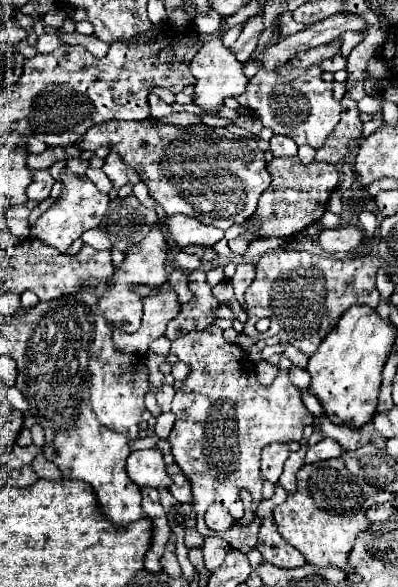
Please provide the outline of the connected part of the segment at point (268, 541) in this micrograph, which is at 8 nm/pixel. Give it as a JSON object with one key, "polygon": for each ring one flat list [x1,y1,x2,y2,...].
{"polygon":[[277,484,275,488,275,496,271,500,261,500,259,504,259,518,261,518,261,530,259,530,259,544,257,550,263,554,263,558,277,566,277,568,299,568,305,566,305,558,303,554,299,554,299,550,293,550,293,546,289,546,281,534,277,532,277,526,273,522,273,512,271,508,275,508,277,504,281,504,285,500,285,490]]}

